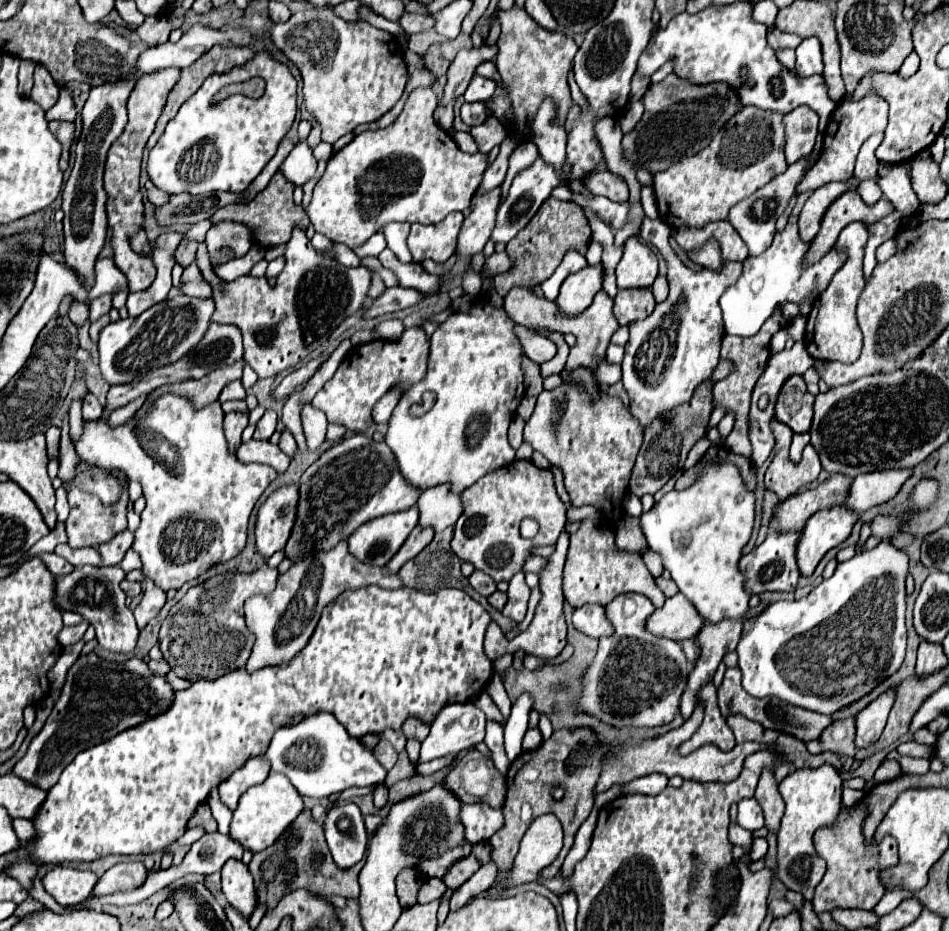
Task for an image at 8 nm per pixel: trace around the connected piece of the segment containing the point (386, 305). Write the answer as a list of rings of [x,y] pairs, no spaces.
[[[391,287],[381,297],[375,299],[375,303],[365,311],[365,317],[377,317],[383,313],[393,313],[411,305],[417,305],[425,299],[425,293],[417,289],[405,289],[405,287]]]

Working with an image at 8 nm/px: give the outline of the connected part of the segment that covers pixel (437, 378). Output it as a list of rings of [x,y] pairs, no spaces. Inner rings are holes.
[[[477,301],[469,313],[451,313],[449,319],[441,323],[441,327],[431,335],[427,375],[401,397],[385,435],[385,443],[393,451],[401,475],[411,487],[425,491],[429,487],[447,483],[451,493],[459,495],[485,473],[497,467],[507,467],[511,461],[515,461],[515,449],[507,441],[507,427],[521,401],[519,393],[523,387],[523,371],[521,343],[513,333],[513,325],[515,323],[503,309],[495,309],[485,301]],[[425,391],[433,391],[437,395],[435,405],[423,417],[411,417],[407,413],[409,405],[417,403]]]

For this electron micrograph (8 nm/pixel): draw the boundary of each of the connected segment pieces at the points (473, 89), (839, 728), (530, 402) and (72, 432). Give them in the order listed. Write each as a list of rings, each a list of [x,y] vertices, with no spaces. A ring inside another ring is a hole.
[[[473,75],[473,81],[469,83],[467,91],[465,91],[465,101],[487,101],[497,89],[497,83],[489,77],[481,77],[481,75]]]
[[[855,717],[839,719],[821,733],[817,741],[809,741],[807,749],[811,753],[821,753],[821,751],[833,751],[837,755],[847,755],[853,757],[857,747],[853,745],[853,735],[855,735]]]
[[[525,396],[526,397],[522,399],[521,404],[517,409],[517,414],[527,421],[534,410],[536,397]]]
[[[73,401],[71,409],[69,409],[69,437],[71,441],[77,441],[77,437],[81,437],[81,429],[85,425],[85,419],[81,415],[81,401]]]

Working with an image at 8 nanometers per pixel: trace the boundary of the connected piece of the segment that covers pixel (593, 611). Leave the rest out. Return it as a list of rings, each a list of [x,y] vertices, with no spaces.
[[[583,605],[581,609],[575,609],[573,625],[577,631],[595,639],[613,633],[613,627],[605,619],[605,611],[601,605]]]

